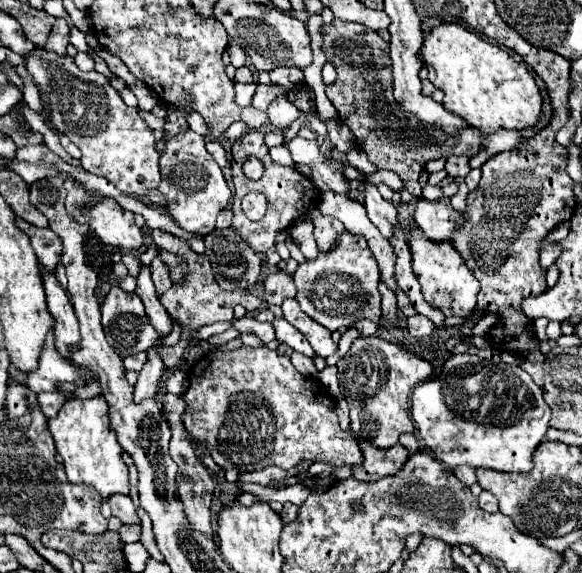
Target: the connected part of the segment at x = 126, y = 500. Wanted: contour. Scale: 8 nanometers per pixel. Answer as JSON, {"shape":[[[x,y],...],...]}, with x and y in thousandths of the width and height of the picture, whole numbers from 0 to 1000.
{"shape":[[[196,862],[189,866],[189,873],[182,873],[192,887],[192,901],[206,904],[210,914],[227,914],[227,911],[241,911],[234,901],[234,887],[223,873],[223,866],[210,866],[210,862]]]}

